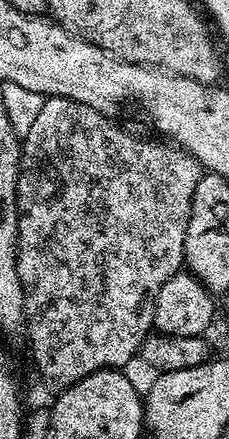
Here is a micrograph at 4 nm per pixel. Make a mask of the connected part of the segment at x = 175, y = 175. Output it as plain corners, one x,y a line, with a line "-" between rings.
65,96
47,97
34,118
34,126
22,137
20,154
20,177
16,183
16,269
24,291
24,319
26,337
32,343
32,360
36,363
36,372
55,390
74,386
82,378
94,374
103,368
123,369
137,359
140,345
153,331
154,302
158,290
184,264
184,243
186,226
190,222
190,206
194,198
194,186
198,186
202,175
200,164
183,148
172,142
143,140
140,136
131,136
124,128
112,121
111,115
94,110
82,102
74,102

